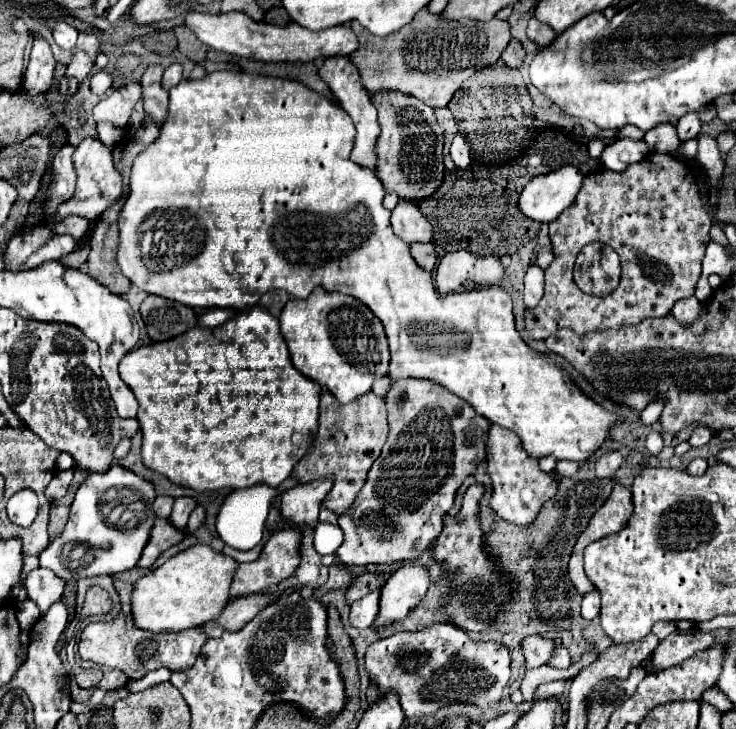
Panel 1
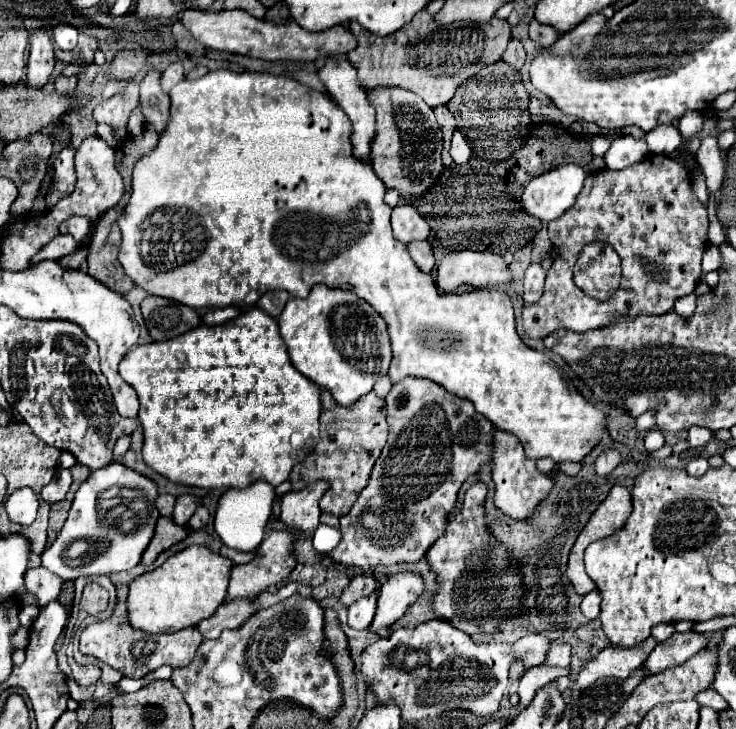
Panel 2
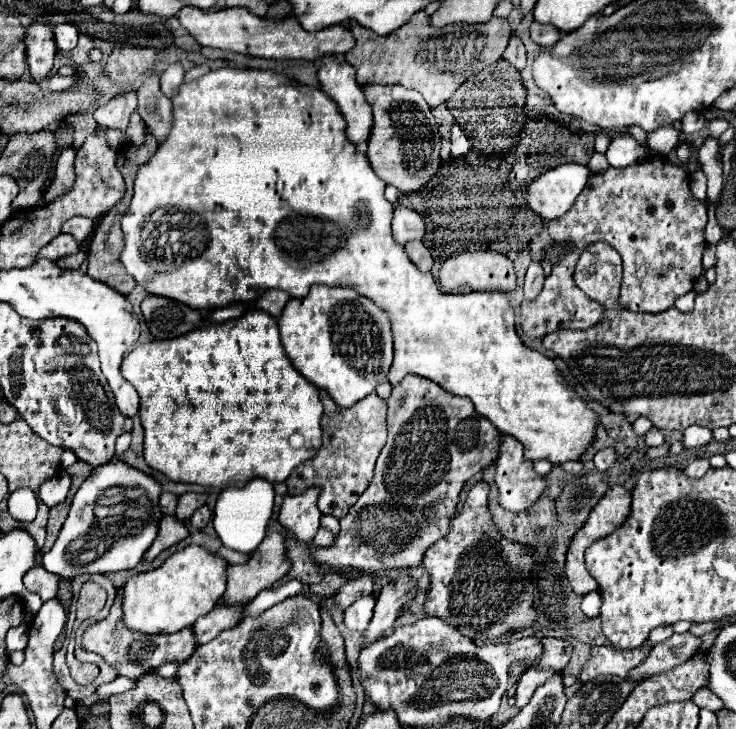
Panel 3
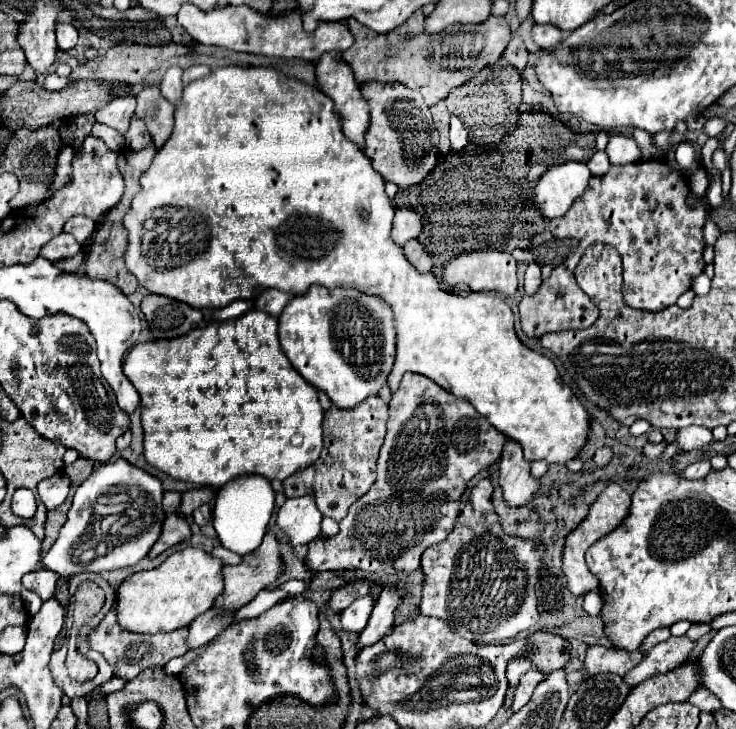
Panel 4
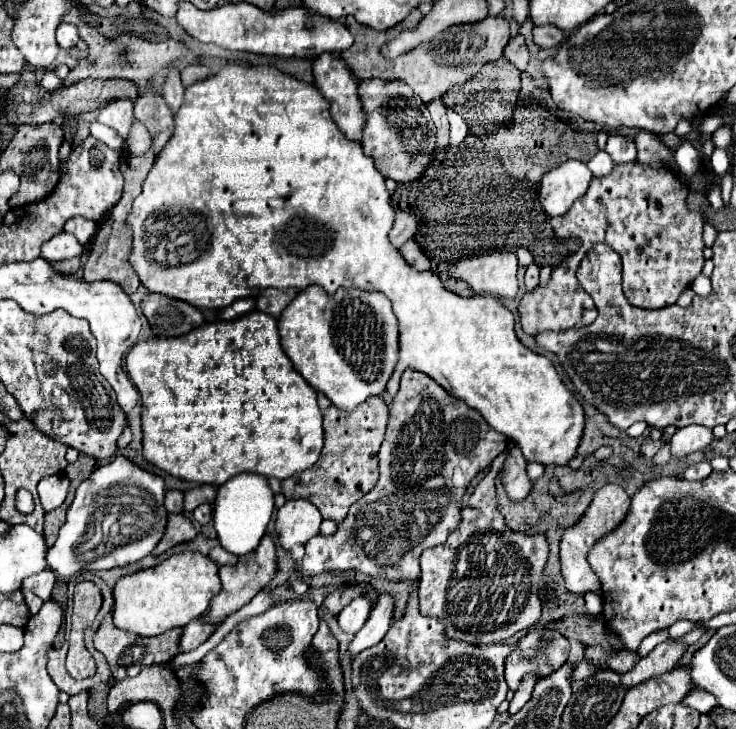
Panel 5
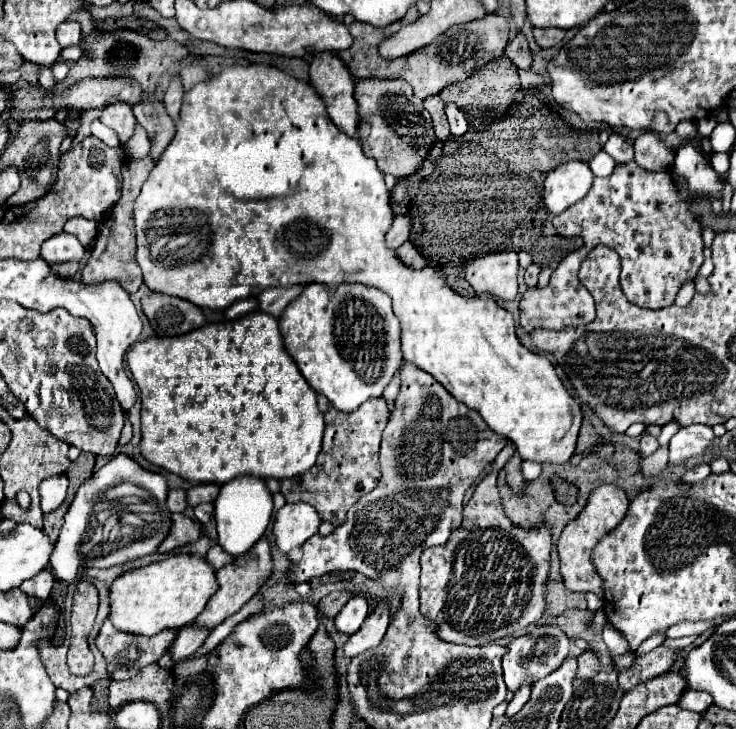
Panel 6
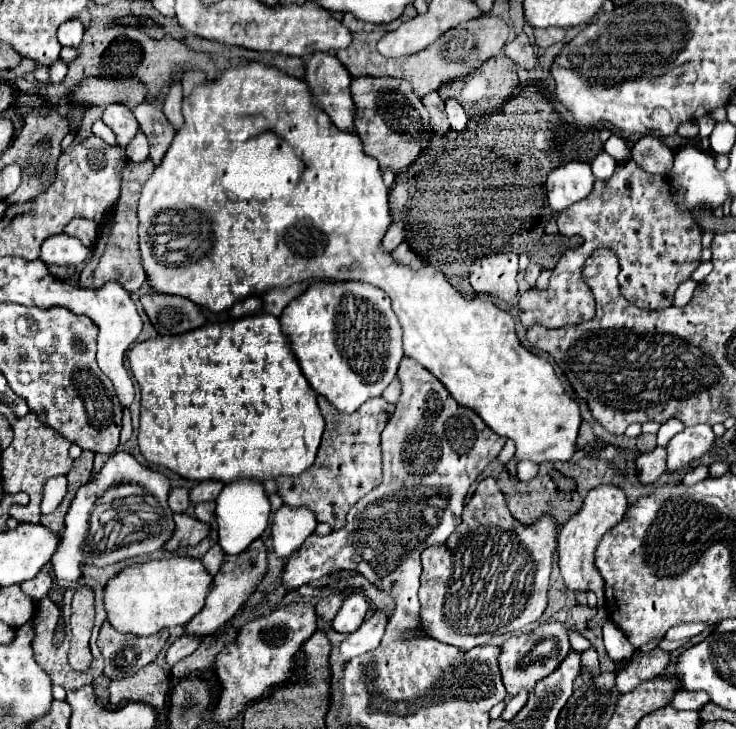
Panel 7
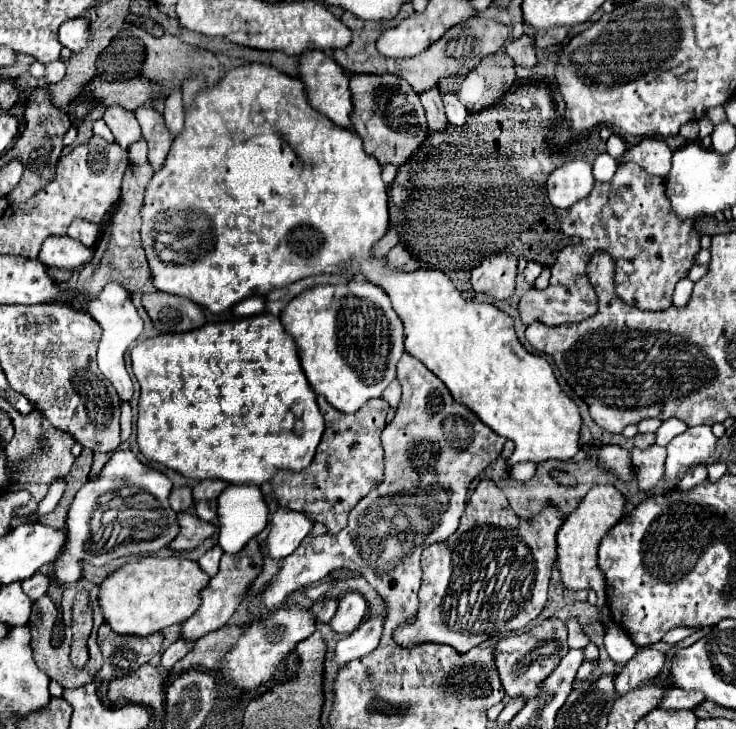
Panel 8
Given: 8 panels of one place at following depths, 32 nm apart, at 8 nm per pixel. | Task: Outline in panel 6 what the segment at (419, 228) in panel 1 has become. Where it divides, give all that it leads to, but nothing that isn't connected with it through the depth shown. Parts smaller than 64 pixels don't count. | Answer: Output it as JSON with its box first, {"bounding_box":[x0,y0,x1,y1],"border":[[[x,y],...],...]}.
{"bounding_box":[386,216,412,250],"border":[[[396,216],[394,218],[394,224],[392,224],[390,232],[386,234],[390,248],[396,250],[396,248],[400,248],[408,240],[408,236],[412,232],[412,224],[410,222],[412,222],[410,216]]]}

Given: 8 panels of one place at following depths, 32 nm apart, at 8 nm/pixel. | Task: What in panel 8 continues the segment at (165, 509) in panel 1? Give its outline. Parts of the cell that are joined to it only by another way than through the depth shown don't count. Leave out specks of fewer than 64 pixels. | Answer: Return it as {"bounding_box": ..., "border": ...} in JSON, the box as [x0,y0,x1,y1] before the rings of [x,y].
{"bounding_box":[170,486,194,512],"border":[[[188,486],[174,488],[170,492],[170,506],[174,508],[174,512],[186,512],[192,504],[194,504],[194,498],[192,498],[192,490]]]}

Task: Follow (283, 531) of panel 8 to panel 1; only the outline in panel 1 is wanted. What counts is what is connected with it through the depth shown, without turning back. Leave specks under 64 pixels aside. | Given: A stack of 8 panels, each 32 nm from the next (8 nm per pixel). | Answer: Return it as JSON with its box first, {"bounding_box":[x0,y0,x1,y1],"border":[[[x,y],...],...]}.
{"bounding_box":[282,478,332,526],"border":[[[318,478],[306,484],[298,484],[282,496],[282,514],[294,526],[318,524],[318,510],[328,492],[332,490],[332,478]]]}

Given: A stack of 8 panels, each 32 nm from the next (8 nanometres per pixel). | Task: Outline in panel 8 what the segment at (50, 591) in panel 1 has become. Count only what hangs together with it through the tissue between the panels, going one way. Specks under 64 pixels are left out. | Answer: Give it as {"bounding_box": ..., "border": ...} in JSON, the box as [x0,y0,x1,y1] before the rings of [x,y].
{"bounding_box":[22,574,50,602],"border":[[[36,574],[36,576],[32,576],[30,580],[24,580],[22,582],[22,590],[36,602],[40,596],[44,596],[46,594],[46,590],[48,590],[48,586],[50,586],[50,578],[46,576],[46,574]]]}

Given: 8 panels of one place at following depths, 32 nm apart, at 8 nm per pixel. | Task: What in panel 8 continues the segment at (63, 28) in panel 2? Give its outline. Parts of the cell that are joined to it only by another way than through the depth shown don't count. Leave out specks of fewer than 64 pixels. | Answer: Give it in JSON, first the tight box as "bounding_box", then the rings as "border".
{"bounding_box":[58,18,88,52],"border":[[[72,18],[72,20],[66,20],[60,30],[58,30],[58,40],[62,46],[74,50],[74,52],[80,52],[86,44],[88,44],[88,22],[82,20],[82,18]]]}

